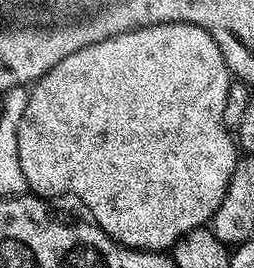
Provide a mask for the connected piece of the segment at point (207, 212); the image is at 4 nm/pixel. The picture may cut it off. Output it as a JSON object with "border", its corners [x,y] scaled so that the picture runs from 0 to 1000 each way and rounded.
{"border":[[[720,86],[563,101],[512,123],[453,131],[406,160],[327,175],[327,190],[295,190],[295,205],[264,205],[248,235],[201,250],[201,265],[185,265],[185,280],[157,287],[114,332],[106,414],[91,414],[91,444],[67,478],[75,623],[91,623],[91,653],[114,687],[110,716],[181,743],[240,735],[252,720],[291,720],[350,776],[346,806],[362,836],[398,851],[465,910],[535,933],[677,933],[689,903],[724,869],[795,851],[811,832],[835,828],[862,757],[878,757],[878,728],[933,619],[937,545],[906,485],[878,466],[878,399],[894,399],[906,299],[902,254],[846,146],[831,146],[815,116]]]}

